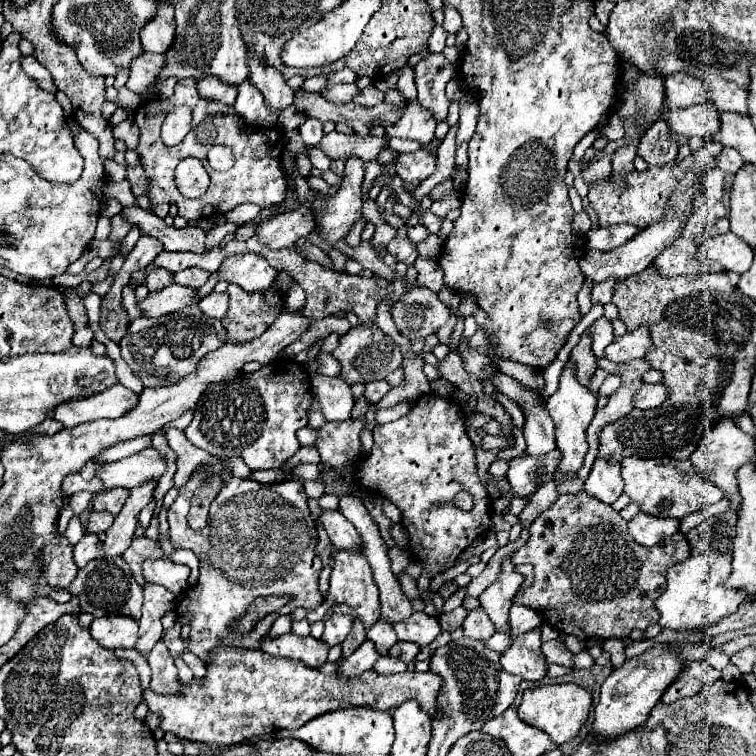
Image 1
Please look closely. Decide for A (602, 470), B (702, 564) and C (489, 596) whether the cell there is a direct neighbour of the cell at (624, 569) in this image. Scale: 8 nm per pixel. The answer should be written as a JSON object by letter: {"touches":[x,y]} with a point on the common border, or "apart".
{"A":{"touches":[596,498]},"B":{"touches":[665,586]},"C":{"touches":[511,561]}}

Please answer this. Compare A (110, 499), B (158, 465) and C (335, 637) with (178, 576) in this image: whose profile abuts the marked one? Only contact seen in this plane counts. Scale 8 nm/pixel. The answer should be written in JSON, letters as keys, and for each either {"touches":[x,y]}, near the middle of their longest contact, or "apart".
{"A":"apart","B":"apart","C":"apart"}

